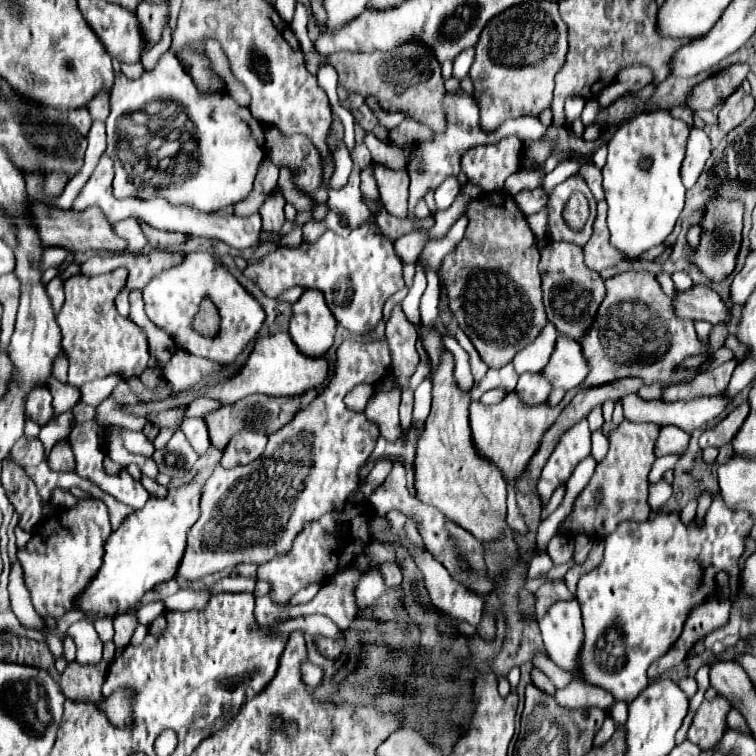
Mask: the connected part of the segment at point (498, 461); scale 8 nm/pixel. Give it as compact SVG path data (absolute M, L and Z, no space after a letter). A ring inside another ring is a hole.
M508 392L506 398L496 406L484 406L482 402L470 404L470 432L474 436L474 448L482 458L492 460L502 472L508 484L514 484L524 472L528 460L540 446L542 434L552 426L552 422L562 412L562 406L534 406L524 408L516 392Z

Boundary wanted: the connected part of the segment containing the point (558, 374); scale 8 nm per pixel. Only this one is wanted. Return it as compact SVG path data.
M560 336L548 366L542 372L556 388L572 390L576 384L582 384L588 374L586 358L582 356L582 346L566 336Z

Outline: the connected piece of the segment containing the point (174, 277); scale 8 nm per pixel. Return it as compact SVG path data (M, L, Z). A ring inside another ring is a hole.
M208 252L190 254L178 266L156 274L142 292L146 302L146 316L174 340L176 348L220 364L234 362L246 344L256 338L264 322L262 306L238 284L238 280L226 268L218 266ZM202 298L210 298L222 318L220 334L214 338L204 338L192 330L192 320L200 308Z

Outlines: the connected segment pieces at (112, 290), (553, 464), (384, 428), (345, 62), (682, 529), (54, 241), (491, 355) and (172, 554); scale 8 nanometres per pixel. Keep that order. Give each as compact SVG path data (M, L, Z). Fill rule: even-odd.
M118 268L102 276L84 276L76 274L66 280L66 302L56 316L56 322L62 330L62 346L70 360L68 382L80 386L82 382L104 378L114 372L124 376L124 382L147 369L148 342L144 332L128 318L122 318L116 312L114 298L120 288L126 284L128 270Z
M580 420L578 424L574 424L562 434L560 442L556 444L554 452L550 454L542 470L542 476L538 482L538 496L540 496L542 508L548 504L552 492L560 484L568 482L578 462L582 462L588 454L590 454L590 430L588 430L588 422Z
M388 376L382 384L378 384L378 392L366 406L366 418L376 422L380 434L388 442L396 442L402 434L400 420L398 420L398 406L400 406L400 390L390 390L392 376Z
M402 44L402 48L394 48L394 52L338 52L326 58L316 54L306 54L306 70L316 74L322 62L330 64L338 72L340 84L362 96L376 96L386 110L402 112L406 118L412 118L420 124L430 126L434 132L442 132L446 128L446 118L442 114L440 102L444 98L444 80L440 72L440 62L436 56L426 50L424 44ZM390 64L390 72L388 72Z
M720 494L714 496L712 506L704 514L700 526L696 522L688 526L682 524L680 510L660 512L646 522L628 520L618 524L618 528L604 540L604 560L578 582L576 600L580 604L586 634L582 646L582 676L586 682L608 690L614 696L614 702L624 700L630 704L648 686L648 666L658 660L658 656L666 654L666 648L678 640L690 612L700 602L706 602L710 596L714 596L718 572L728 572L730 600L736 600L740 578L738 558L744 554L746 538L750 536L752 526L754 520L750 520L746 512L734 512L726 508Z
M34 204L34 220L36 220L36 228L38 234L42 238L44 248L48 246L62 246L66 250L76 250L76 252L124 252L126 250L126 240L122 240L112 224L108 222L108 218L104 216L104 212L98 206L90 206L82 212L64 212L64 210L50 210L46 204Z
M506 192L484 194L482 198L474 200L466 212L470 224L462 242L442 260L442 268L438 276L440 282L446 286L448 306L458 320L458 326L470 336L474 348L482 356L482 360L490 368L506 366L514 360L514 356L530 344L546 326L546 312L542 304L542 290L540 290L540 274L538 274L538 246L536 238L528 228L526 216L520 212L516 202Z
M190 482L168 490L164 498L150 498L142 510L132 512L122 526L110 534L104 564L76 600L78 608L90 616L116 616L138 604L138 600L154 586L172 580L184 556L188 532L200 518L200 498L202 484Z

